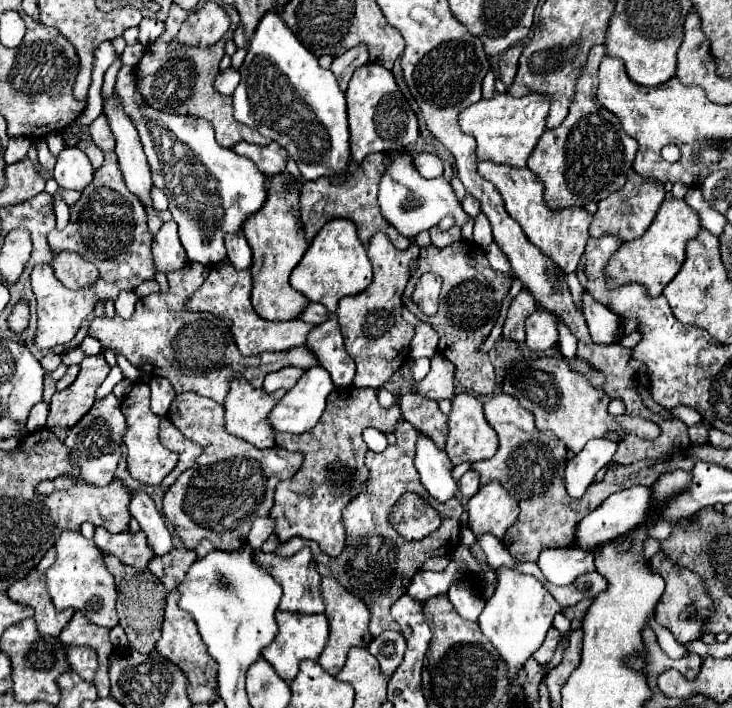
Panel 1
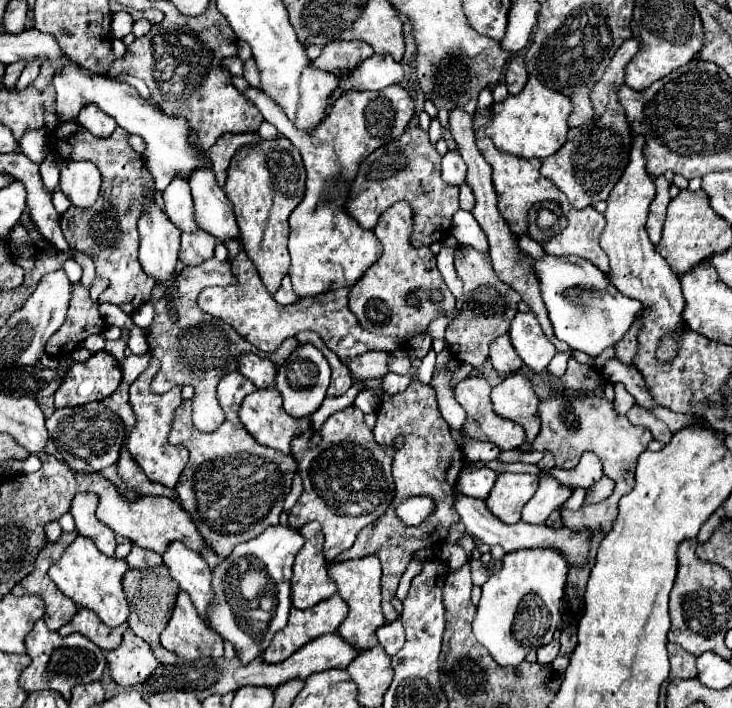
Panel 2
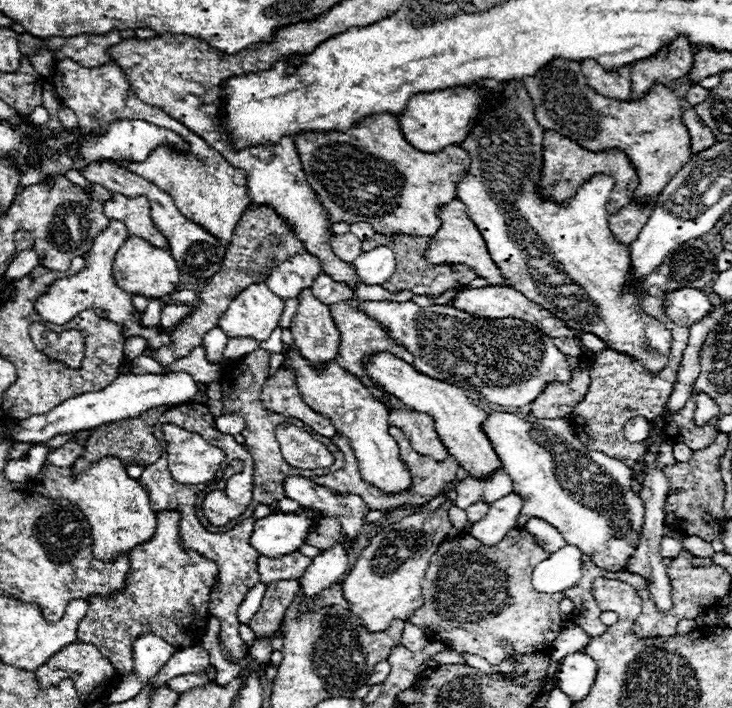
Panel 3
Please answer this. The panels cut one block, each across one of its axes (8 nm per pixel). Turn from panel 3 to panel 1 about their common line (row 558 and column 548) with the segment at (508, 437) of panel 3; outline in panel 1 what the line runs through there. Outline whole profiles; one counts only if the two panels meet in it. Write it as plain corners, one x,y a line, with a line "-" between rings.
498,568
496,572
498,572
496,592
490,600
486,600
478,624
482,628
482,634
492,642
492,646
506,662
508,676
516,680
516,672
524,668
526,660
540,648
548,628
552,626
554,616
564,608
554,600
554,596
546,590
546,586
534,576
526,576
510,568

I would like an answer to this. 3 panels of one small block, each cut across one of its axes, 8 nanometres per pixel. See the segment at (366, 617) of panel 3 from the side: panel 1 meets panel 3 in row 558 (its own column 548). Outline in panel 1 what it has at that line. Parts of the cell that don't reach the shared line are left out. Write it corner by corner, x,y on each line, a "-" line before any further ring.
564,358
510,362
506,376
502,380
502,392
514,396
520,402
520,406
528,408
534,414
538,430
554,432
574,454
578,454
592,438
620,440
626,432
636,434
638,438
660,436
660,428
650,420
608,414
608,394
604,390
592,388
592,384
588,384
588,380
580,376
580,372
572,372

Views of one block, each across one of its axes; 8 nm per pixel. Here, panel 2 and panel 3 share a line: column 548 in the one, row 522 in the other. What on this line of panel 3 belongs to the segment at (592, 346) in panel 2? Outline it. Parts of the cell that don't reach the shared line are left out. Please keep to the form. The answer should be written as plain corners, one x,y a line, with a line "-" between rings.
302,508
296,514
280,510
256,520
254,532
250,536
252,548
268,558
282,558
286,554
298,552
308,538
314,514
324,516
324,512
314,508

